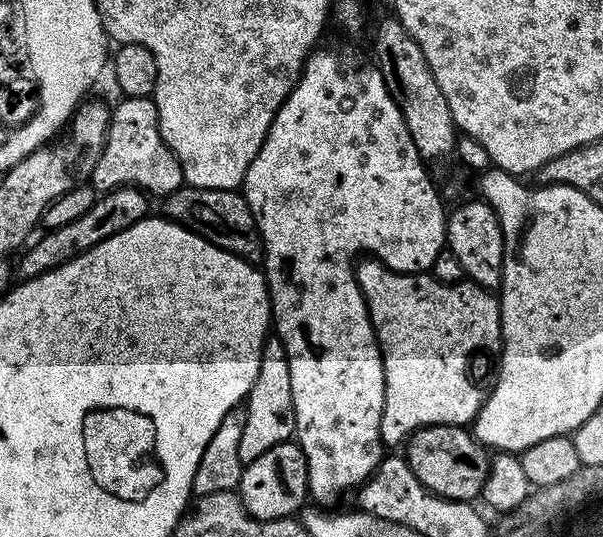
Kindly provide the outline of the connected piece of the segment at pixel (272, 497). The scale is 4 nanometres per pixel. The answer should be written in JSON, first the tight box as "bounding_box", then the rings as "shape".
{"bounding_box":[236,440,308,521],"shape":[[[293,440],[272,447],[272,451],[264,451],[260,459],[252,459],[252,463],[244,466],[236,492],[248,515],[258,521],[294,517],[308,501],[304,451]]]}

